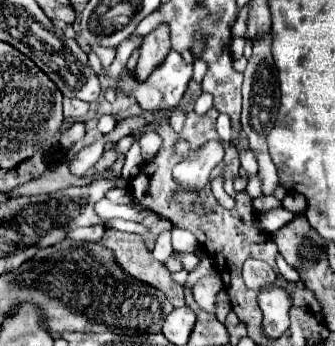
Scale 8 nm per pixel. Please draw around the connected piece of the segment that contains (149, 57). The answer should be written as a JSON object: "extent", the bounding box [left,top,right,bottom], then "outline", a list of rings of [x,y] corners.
{"extent":[135,25,171,81],"outline":[[[161,25],[153,33],[145,35],[141,51],[139,51],[137,71],[135,71],[137,81],[145,81],[149,77],[149,73],[155,69],[155,65],[161,65],[161,61],[165,61],[165,57],[169,55],[169,49],[171,49],[169,29],[165,25]]]}

